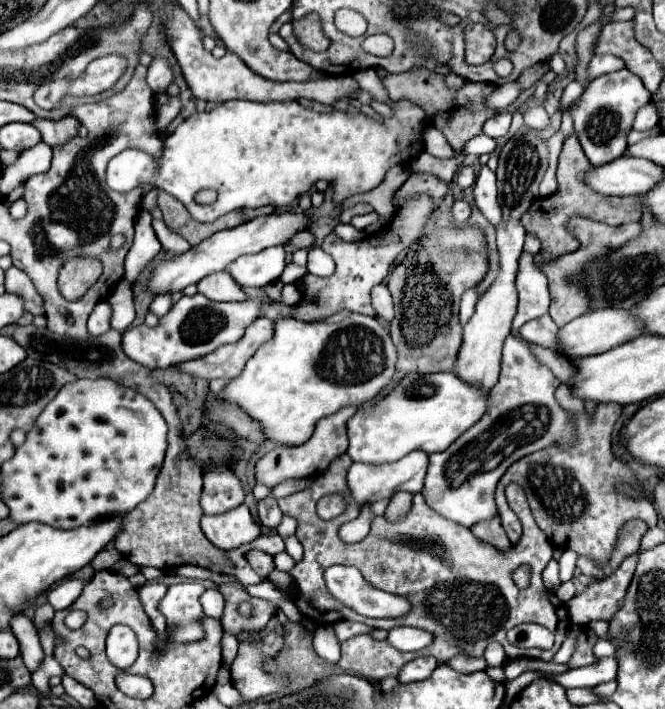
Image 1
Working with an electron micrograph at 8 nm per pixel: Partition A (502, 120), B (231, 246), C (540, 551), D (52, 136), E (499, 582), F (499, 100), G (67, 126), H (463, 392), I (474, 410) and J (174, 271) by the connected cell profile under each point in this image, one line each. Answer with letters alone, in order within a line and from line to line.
A
B J
C E
D G
F
H I

